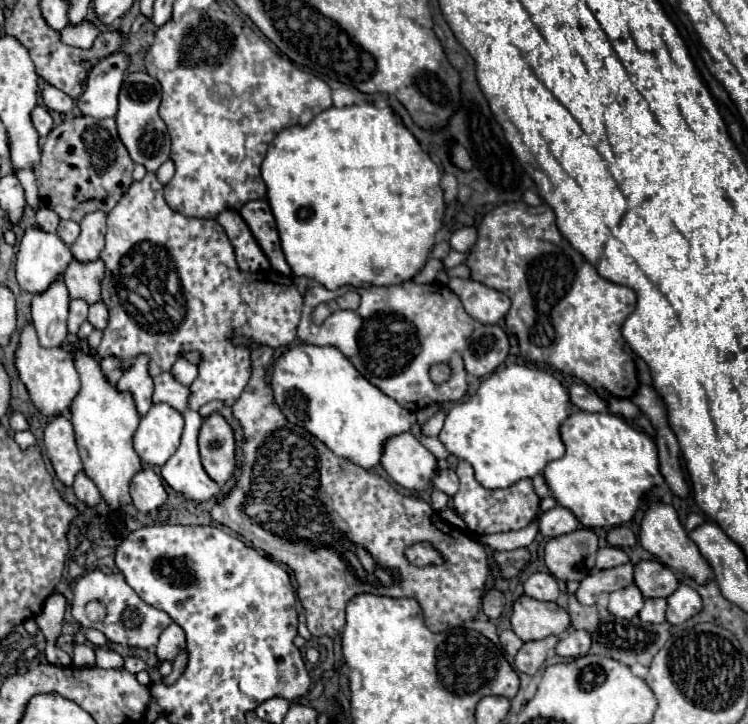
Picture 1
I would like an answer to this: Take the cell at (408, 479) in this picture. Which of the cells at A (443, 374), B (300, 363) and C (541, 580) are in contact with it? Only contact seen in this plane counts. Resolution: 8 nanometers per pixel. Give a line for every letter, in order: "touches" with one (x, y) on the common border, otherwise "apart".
A: apart
B: touches (387, 439)
C: apart

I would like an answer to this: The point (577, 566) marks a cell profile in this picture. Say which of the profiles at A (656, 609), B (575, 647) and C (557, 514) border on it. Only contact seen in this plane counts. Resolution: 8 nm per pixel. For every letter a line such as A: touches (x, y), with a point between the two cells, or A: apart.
A: apart
B: apart
C: touches (566, 533)

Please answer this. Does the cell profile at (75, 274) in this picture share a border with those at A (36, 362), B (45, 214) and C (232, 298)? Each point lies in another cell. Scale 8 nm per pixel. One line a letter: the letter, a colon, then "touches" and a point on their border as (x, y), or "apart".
A: apart
B: apart
C: touches (101, 277)

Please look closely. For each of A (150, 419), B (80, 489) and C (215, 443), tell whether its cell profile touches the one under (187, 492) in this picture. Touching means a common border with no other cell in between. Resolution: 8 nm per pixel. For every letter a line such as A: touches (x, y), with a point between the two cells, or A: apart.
A: touches (179, 441)
B: apart
C: touches (200, 458)

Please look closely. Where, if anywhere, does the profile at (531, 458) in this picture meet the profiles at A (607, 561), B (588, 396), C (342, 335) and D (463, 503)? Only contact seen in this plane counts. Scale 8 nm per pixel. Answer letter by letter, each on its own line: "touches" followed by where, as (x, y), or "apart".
A: apart
B: touches (569, 398)
C: touches (460, 400)
D: touches (483, 485)

